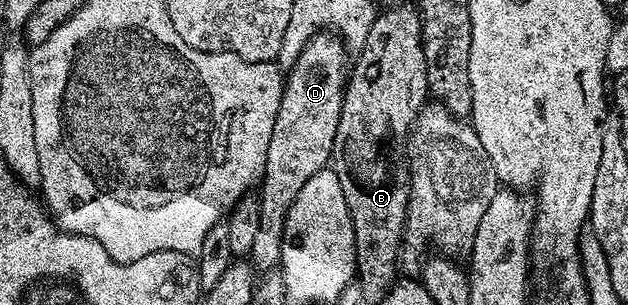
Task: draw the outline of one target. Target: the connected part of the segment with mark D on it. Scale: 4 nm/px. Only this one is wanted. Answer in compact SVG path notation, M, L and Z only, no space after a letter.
M321 32L302 48L298 60L287 71L284 91L278 104L278 116L274 120L274 132L270 132L270 148L266 148L264 176L258 186L260 200L260 223L254 239L254 248L250 248L248 258L253 271L267 272L280 266L280 245L284 242L284 217L290 210L290 204L302 192L302 184L314 176L314 172L325 169L332 161L334 136L338 132L338 120L342 112L342 100L346 85L346 47L339 37L332 32Z

